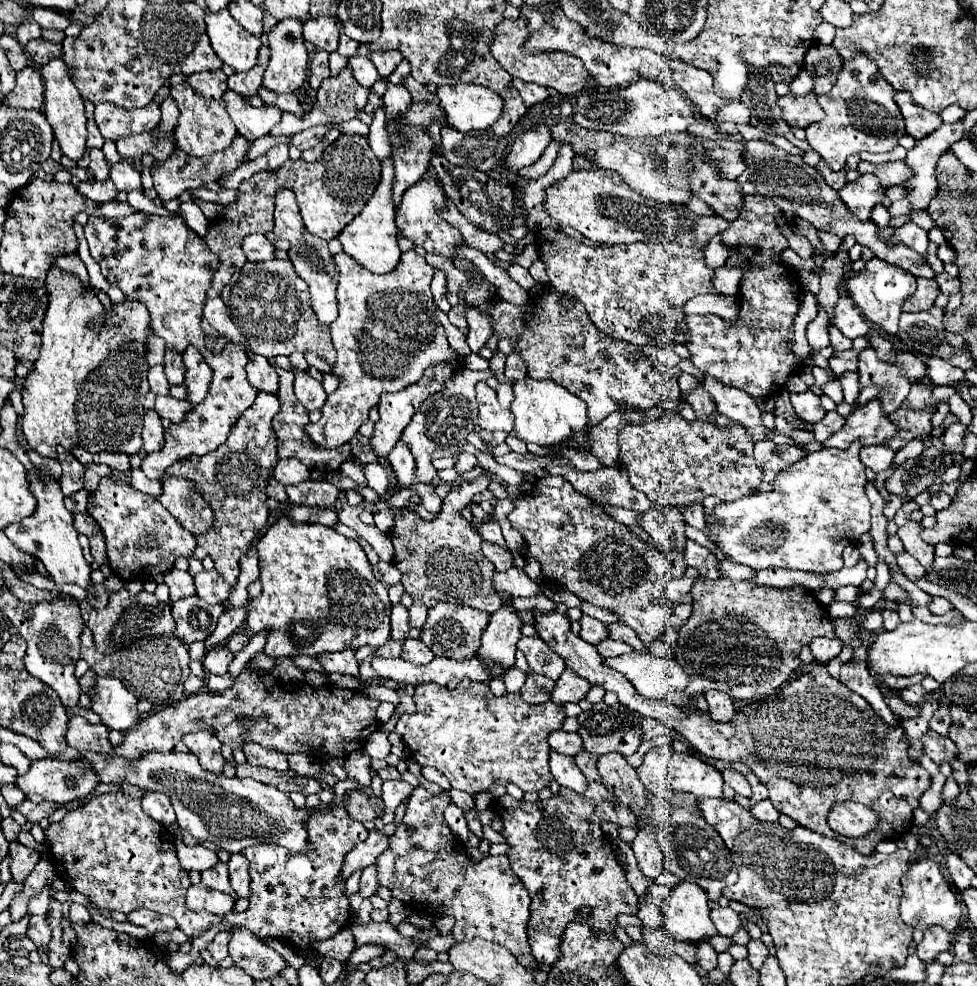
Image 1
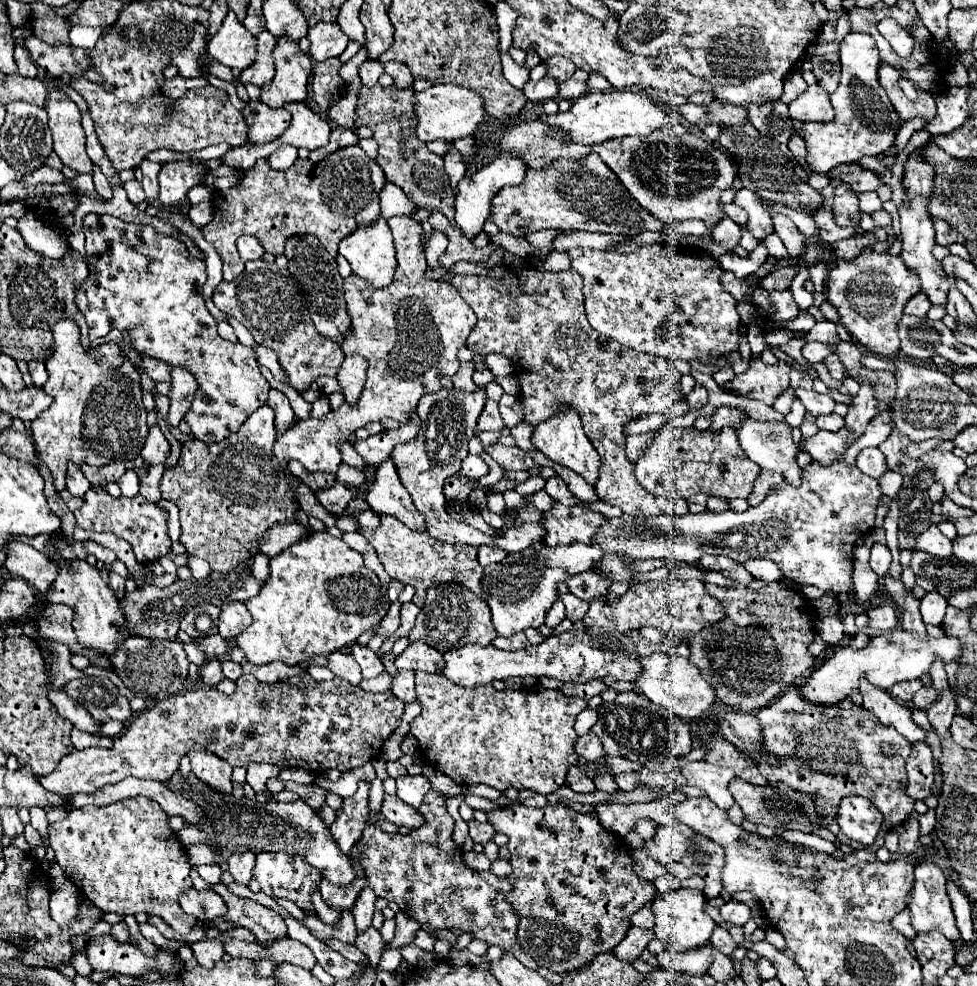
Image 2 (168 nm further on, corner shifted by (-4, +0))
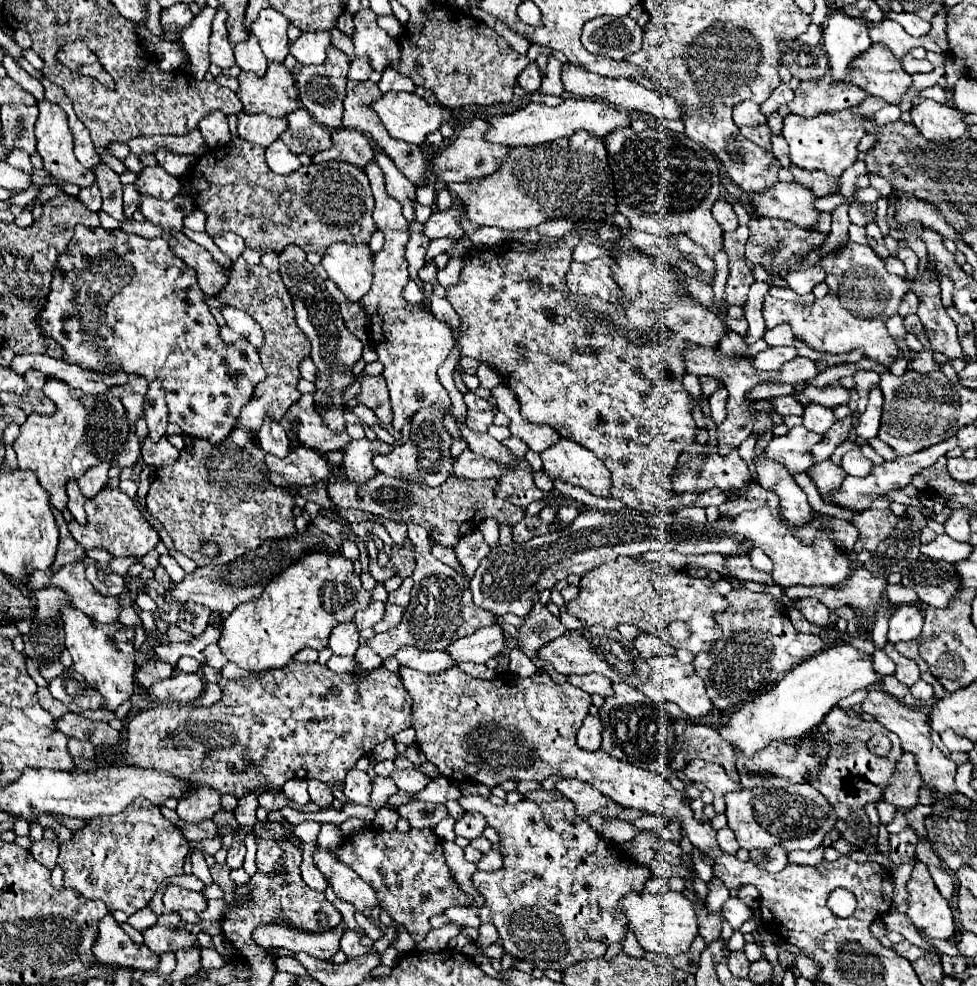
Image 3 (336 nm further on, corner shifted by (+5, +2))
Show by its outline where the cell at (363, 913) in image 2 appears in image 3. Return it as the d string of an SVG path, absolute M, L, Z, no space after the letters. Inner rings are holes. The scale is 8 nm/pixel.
M352 930L344 932L344 936L340 940L340 948L342 948L342 952L346 954L348 960L354 960L356 956L364 954L364 946L360 944L360 936L356 932L352 932Z

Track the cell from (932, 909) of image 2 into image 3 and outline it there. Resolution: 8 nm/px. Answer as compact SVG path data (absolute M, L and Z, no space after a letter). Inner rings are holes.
M916 862L912 876L908 880L908 918L912 924L926 932L930 938L952 938L956 934L954 916L950 902L938 894L938 888L926 868L926 864Z

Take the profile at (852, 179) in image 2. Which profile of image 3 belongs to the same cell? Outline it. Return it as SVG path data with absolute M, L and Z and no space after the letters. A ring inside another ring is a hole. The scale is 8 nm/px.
M794 164L790 166L790 172L794 174L794 182L808 188L814 196L832 194L830 184L834 184L838 188L838 180L834 180L834 176L826 176L826 172L806 172Z

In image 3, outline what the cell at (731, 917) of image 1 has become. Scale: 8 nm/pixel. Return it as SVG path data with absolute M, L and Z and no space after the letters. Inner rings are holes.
M728 898L728 902L722 906L722 916L734 930L738 930L746 920L750 920L752 914L752 908L742 904L738 898Z

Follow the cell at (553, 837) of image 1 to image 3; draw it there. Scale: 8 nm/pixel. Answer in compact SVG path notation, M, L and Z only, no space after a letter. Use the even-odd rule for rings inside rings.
M480 794L462 796L458 804L466 812L480 812L486 822L500 834L500 846L504 856L504 868L498 872L476 872L472 882L476 890L486 898L486 908L453 906L444 912L458 926L480 928L484 922L492 922L498 932L498 944L518 960L530 960L540 970L554 968L566 970L570 964L590 958L602 958L606 948L626 938L626 918L618 912L618 902L628 892L642 892L646 880L652 876L648 866L636 860L626 860L624 852L610 852L608 844L596 836L586 820L574 816L574 804L564 798L536 804L532 800L520 800L516 804L494 806Z

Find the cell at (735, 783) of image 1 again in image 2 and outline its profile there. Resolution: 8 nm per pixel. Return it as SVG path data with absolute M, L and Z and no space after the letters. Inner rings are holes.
M733 778L729 784L729 790L731 790L733 798L737 800L737 804L741 806L743 814L751 822L761 822L761 824L773 826L775 832L779 832L779 828L791 828L791 830L801 830L801 832L811 832L813 828L819 828L815 808L811 806L811 798L801 796L799 792L795 792L791 788L785 788L781 784L779 786L771 786L771 784L755 786L751 782L745 782L743 778Z

